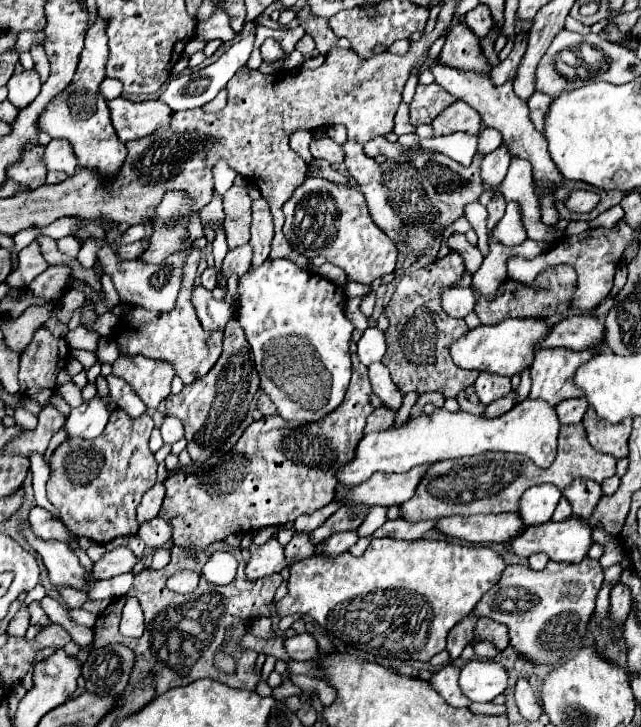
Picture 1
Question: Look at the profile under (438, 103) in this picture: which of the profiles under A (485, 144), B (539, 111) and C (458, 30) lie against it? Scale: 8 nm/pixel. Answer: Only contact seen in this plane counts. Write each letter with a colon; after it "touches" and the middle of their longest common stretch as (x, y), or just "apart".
A: apart
B: apart
C: apart

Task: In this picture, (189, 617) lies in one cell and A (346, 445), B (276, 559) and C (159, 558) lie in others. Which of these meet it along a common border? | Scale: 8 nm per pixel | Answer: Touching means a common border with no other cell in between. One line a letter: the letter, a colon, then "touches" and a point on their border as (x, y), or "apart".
A: touches (194, 548)
B: touches (257, 579)
C: touches (166, 564)

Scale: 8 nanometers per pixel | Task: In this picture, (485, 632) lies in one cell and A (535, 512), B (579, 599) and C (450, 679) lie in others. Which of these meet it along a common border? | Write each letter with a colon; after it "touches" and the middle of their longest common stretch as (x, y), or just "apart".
A: apart
B: touches (500, 623)
C: apart

